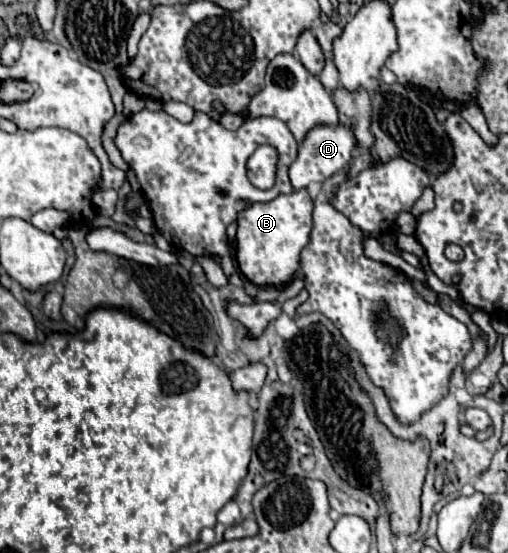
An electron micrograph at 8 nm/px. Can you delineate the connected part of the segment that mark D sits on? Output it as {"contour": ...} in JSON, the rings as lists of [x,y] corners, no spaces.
{"contour":[[[321,125],[321,127],[315,127],[313,131],[309,131],[309,135],[305,137],[305,141],[299,147],[297,159],[293,161],[293,165],[289,169],[293,189],[305,189],[309,183],[323,183],[325,179],[329,179],[337,171],[345,169],[351,161],[351,151],[355,147],[357,145],[353,139],[353,131],[343,125],[337,125],[337,127]]]}

